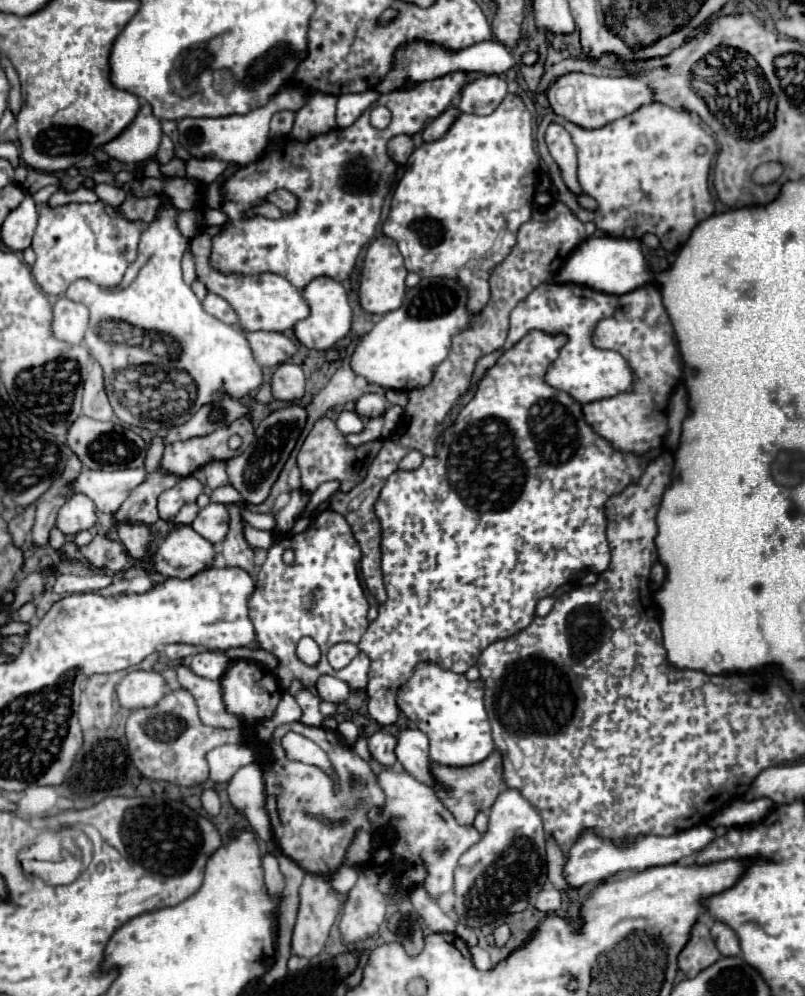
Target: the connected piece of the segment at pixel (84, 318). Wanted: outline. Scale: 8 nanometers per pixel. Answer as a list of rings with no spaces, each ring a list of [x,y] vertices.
[[[61,296],[53,306],[53,334],[69,344],[81,344],[89,326],[89,310]]]

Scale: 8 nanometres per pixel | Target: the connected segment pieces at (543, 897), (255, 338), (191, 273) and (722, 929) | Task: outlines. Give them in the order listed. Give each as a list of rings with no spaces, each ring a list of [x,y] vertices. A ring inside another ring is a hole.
[[[543,888],[535,900],[535,908],[541,912],[557,912],[561,908],[561,894],[555,888]]]
[[[245,332],[253,356],[261,366],[279,366],[297,354],[297,346],[291,338],[279,332]]]
[[[187,248],[187,252],[183,254],[183,278],[187,284],[191,284],[195,280],[195,262],[193,262],[193,256],[191,256],[191,250]]]
[[[715,922],[711,928],[711,936],[713,936],[713,942],[717,944],[717,950],[721,952],[721,956],[737,956],[739,954],[739,940],[729,926]]]

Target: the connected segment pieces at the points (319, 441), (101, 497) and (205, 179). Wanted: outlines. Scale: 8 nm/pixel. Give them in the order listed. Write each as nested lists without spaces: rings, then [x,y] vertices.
[[[319,418],[297,454],[299,470],[301,470],[301,490],[305,494],[313,494],[319,484],[337,480],[339,492],[349,492],[363,480],[363,470],[373,460],[373,456],[377,456],[377,452],[381,450],[381,444],[383,440],[373,440],[361,446],[351,446],[347,444],[345,436],[337,430],[331,418]]]
[[[145,468],[135,470],[83,470],[73,482],[75,492],[87,494],[101,512],[113,514],[137,484],[145,482]]]
[[[191,158],[187,162],[187,178],[191,178],[193,182],[201,182],[201,184],[211,184],[215,180],[219,180],[225,170],[229,168],[231,164],[225,164],[225,162],[213,162],[213,160],[197,160],[197,158]]]

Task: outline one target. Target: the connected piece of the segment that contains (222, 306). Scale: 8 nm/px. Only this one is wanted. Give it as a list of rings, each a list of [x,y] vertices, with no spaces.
[[[209,292],[209,294],[205,296],[203,308],[205,308],[205,312],[209,312],[211,316],[219,318],[219,320],[225,322],[225,324],[237,324],[237,314],[235,314],[235,310],[233,310],[221,296],[217,296],[217,294],[213,294],[213,292]]]

